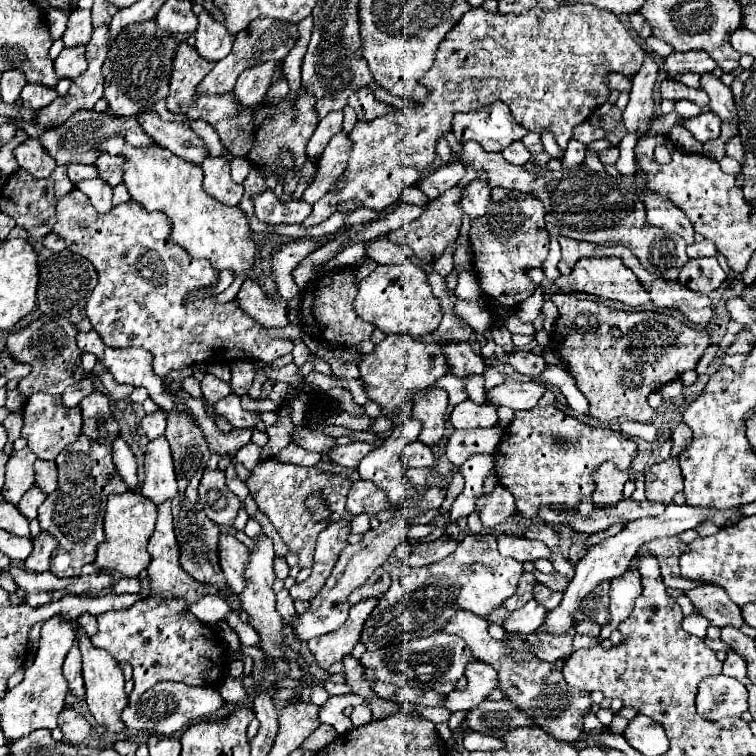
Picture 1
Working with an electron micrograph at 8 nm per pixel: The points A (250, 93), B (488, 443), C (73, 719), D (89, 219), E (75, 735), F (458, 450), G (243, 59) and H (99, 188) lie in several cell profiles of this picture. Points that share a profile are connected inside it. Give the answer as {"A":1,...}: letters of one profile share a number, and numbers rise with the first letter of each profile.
{"A":1,"B":2,"C":3,"D":4,"E":3,"F":2,"G":5,"H":6}

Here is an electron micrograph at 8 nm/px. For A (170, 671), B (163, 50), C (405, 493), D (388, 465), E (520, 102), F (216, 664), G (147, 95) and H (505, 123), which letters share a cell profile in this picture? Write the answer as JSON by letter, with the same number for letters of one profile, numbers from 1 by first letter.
{"A":1,"B":2,"C":3,"D":3,"E":4,"F":1,"G":2,"H":5}

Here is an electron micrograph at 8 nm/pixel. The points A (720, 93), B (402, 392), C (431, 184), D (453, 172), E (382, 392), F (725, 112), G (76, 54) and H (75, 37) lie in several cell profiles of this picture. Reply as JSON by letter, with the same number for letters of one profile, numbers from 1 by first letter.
{"A":1,"B":2,"C":3,"D":3,"E":2,"F":1,"G":4,"H":5}

